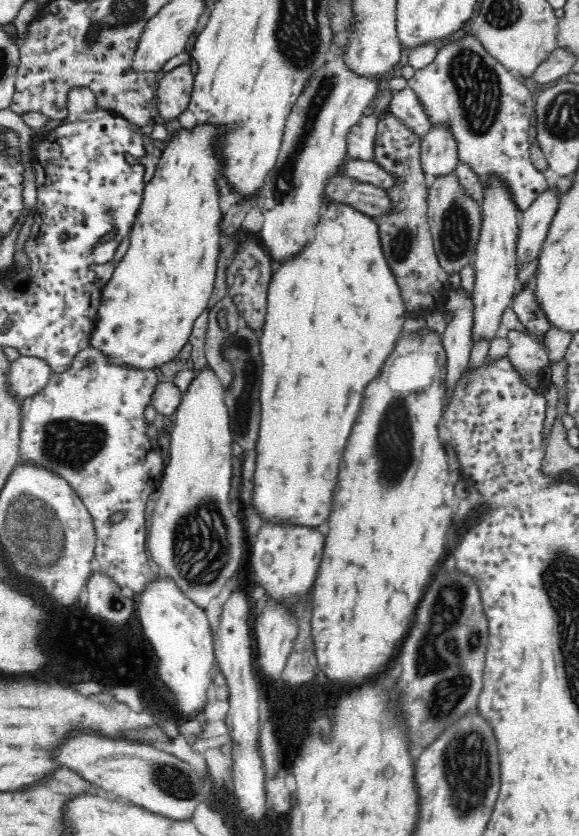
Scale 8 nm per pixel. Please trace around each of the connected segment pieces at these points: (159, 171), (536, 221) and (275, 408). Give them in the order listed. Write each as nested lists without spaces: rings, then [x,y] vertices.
[[[202,121],[193,127],[182,127],[180,130],[176,130],[166,140],[167,145],[160,156],[154,175],[145,186],[135,228],[131,233],[130,247],[122,260],[116,264],[110,280],[102,289],[101,300],[97,301],[96,326],[92,332],[90,345],[102,349],[111,358],[111,362],[128,363],[134,367],[148,369],[160,368],[161,364],[170,362],[172,358],[176,358],[180,354],[182,347],[189,342],[194,321],[208,308],[208,302],[210,302],[214,290],[218,260],[222,253],[220,240],[223,236],[221,226],[223,226],[224,212],[220,208],[220,180],[224,178],[224,159],[222,159],[222,151],[218,148],[220,148],[220,138],[224,138],[224,134],[226,134],[226,127],[222,123]]]
[[[550,186],[522,212],[518,266],[537,259],[541,254],[555,220],[554,216],[558,214],[562,194],[558,188]]]
[[[330,202],[326,203],[318,217],[315,226],[314,238],[306,243],[306,246],[292,258],[282,261],[280,266],[271,272],[267,290],[267,307],[265,310],[264,324],[260,328],[260,351],[264,370],[262,370],[262,390],[260,390],[260,426],[256,442],[256,464],[254,472],[253,506],[264,520],[276,521],[276,523],[300,523],[318,526],[328,520],[331,511],[334,486],[336,486],[336,468],[342,454],[342,448],[346,444],[348,432],[352,428],[352,420],[356,420],[356,412],[360,408],[362,392],[368,380],[376,376],[380,370],[380,364],[384,364],[384,356],[392,350],[400,333],[407,327],[408,319],[406,305],[401,296],[396,275],[392,273],[387,258],[381,245],[379,225],[375,219],[368,217],[364,211],[352,207],[352,205]]]

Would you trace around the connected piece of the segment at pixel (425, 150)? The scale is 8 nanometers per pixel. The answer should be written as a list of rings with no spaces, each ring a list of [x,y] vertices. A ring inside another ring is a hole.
[[[436,123],[421,139],[421,162],[426,174],[440,176],[454,171],[458,164],[458,141],[452,133],[450,123]]]

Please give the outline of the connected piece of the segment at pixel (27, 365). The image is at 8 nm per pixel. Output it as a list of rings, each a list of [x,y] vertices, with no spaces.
[[[20,355],[11,363],[8,379],[16,397],[24,400],[27,396],[40,392],[48,384],[52,373],[50,363],[42,358]]]

